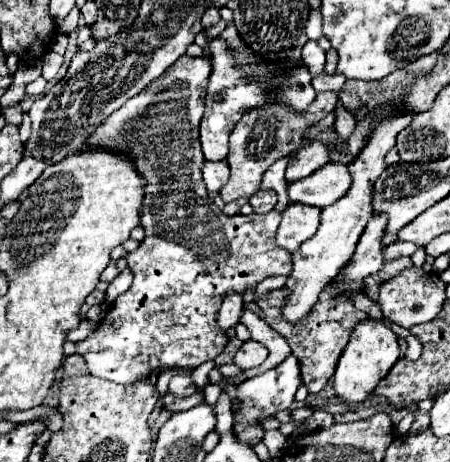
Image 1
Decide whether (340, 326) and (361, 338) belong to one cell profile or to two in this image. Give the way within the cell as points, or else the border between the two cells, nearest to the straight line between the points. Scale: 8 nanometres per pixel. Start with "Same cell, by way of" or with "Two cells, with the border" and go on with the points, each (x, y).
Two cells, with the border (331, 382), (343, 349), (346, 348), (347, 341), (350, 341), (354, 326), (360, 320), (367, 319), (367, 317)

